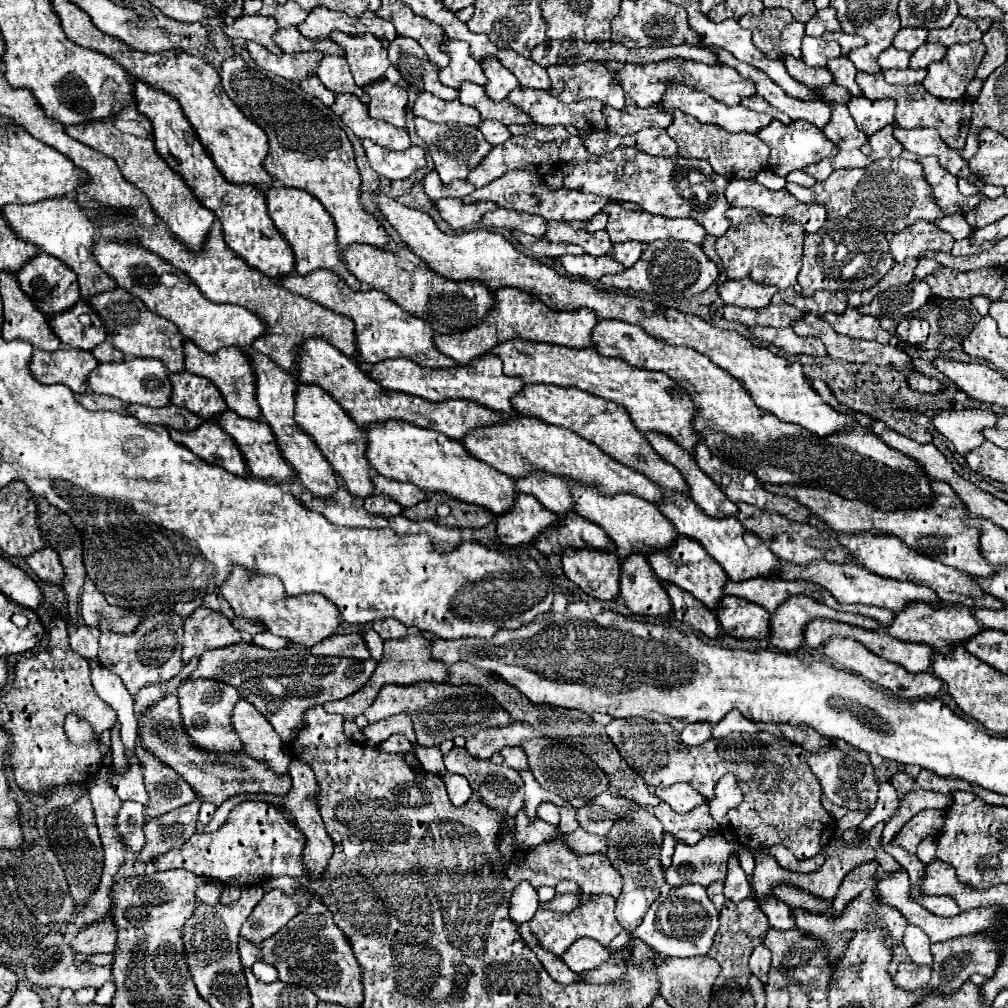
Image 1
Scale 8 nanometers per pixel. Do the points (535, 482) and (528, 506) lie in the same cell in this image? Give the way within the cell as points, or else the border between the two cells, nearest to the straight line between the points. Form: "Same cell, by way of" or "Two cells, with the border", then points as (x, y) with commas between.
Two cells, with the border (517, 492), (532, 494), (542, 502), (544, 507), (547, 507), (552, 513), (556, 513), (561, 518)

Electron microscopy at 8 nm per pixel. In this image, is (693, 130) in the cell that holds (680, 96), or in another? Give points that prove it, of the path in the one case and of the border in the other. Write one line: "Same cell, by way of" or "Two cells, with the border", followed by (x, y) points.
Two cells, with the border (661, 100), (661, 104), (666, 109), (681, 109), (681, 112), (694, 116), (698, 121), (717, 125), (728, 131), (728, 133), (748, 133)

